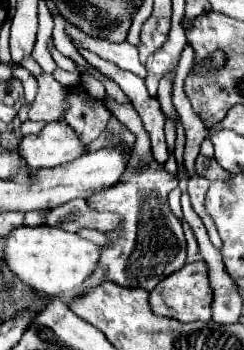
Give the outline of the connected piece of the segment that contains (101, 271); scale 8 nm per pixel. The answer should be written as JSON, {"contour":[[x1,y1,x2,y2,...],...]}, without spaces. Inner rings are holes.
{"contour":[[111,98,105,100,113,116,137,136,137,142,131,150,131,162,135,162,135,166,131,166,131,170,127,170,127,174,123,174,115,186,95,192,91,198,87,198,87,204,93,212,115,212,121,216,121,224,117,230,105,232,109,244,101,246,99,266,95,266,95,272,91,278,87,278,87,282,83,282,79,292,87,292,99,286,103,282,103,276,105,280,111,280,119,286,153,290,163,278,183,268,187,258,187,242,181,222,167,204,167,194,179,186,179,174,165,172,165,166,153,158,149,134,143,128,135,108,131,104,117,104],[143,160,147,166,143,166]]}

